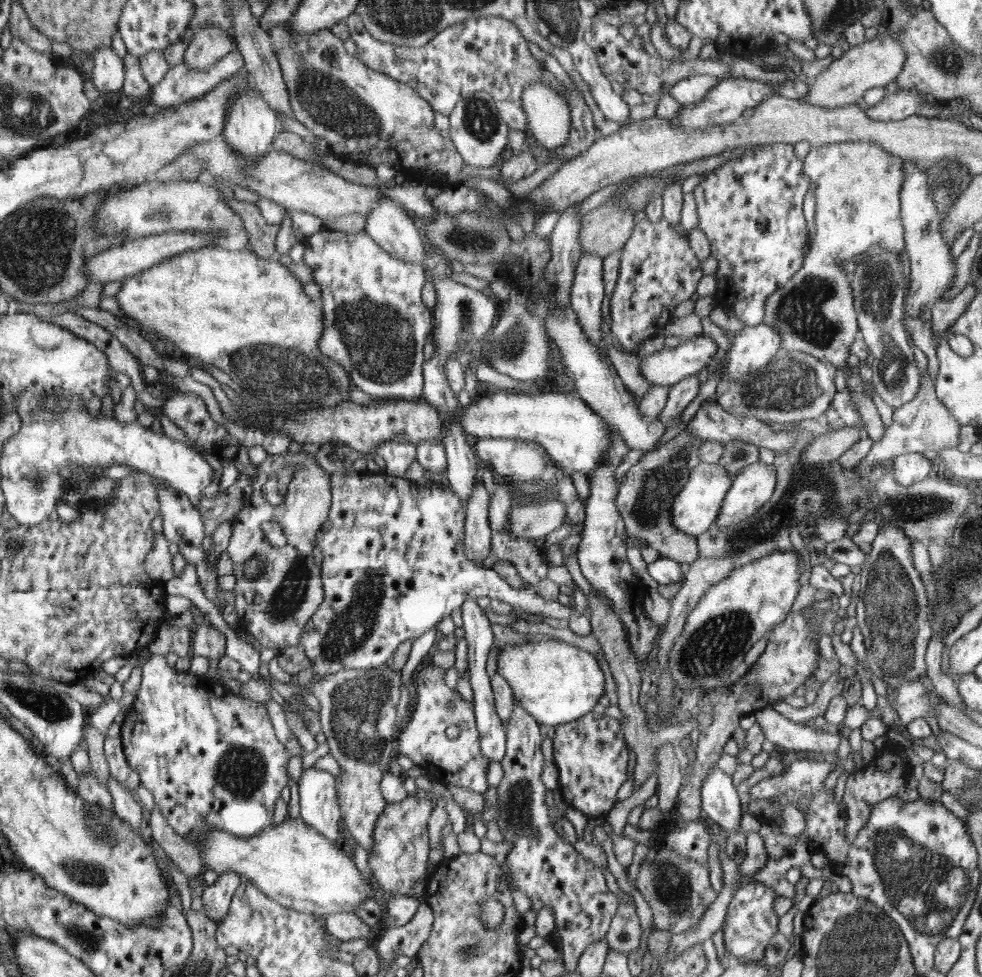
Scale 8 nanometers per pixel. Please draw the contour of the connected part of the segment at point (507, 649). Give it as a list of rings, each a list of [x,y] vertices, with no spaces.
[[[564,641],[506,645],[496,656],[500,676],[510,684],[520,707],[539,725],[564,725],[584,717],[604,694],[604,674],[592,653]]]

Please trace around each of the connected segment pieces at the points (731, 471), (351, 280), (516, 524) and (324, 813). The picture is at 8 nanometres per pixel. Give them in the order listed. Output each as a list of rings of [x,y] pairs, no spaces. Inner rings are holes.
[[[742,442],[724,443],[724,452],[722,458],[717,463],[719,466],[726,468],[727,474],[736,479],[736,476],[749,465],[759,461],[760,450],[757,445]]]
[[[324,230],[306,237],[303,262],[314,270],[314,280],[320,286],[325,328],[320,337],[320,350],[336,360],[351,376],[352,383],[371,398],[379,401],[418,400],[423,394],[422,364],[424,342],[432,332],[432,314],[421,299],[426,284],[425,269],[418,262],[404,262],[388,254],[367,234],[366,230],[352,234],[352,230]]]
[[[555,499],[541,504],[519,504],[511,510],[511,532],[518,538],[543,538],[562,526],[565,507]]]
[[[310,766],[308,770],[303,768],[297,784],[300,819],[336,843],[340,836],[340,806],[334,776]]]

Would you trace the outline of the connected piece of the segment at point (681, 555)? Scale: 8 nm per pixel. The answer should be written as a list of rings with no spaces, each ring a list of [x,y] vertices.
[[[683,430],[659,450],[647,453],[623,478],[619,497],[615,501],[631,539],[645,538],[649,546],[656,549],[661,556],[671,558],[681,566],[691,566],[699,560],[700,553],[695,536],[678,532],[672,526],[671,505],[687,483],[692,468],[699,464],[697,451],[701,444]]]

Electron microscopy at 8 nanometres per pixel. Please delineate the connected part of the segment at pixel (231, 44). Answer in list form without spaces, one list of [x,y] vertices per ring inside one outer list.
[[[208,25],[197,31],[184,53],[190,70],[208,70],[238,46],[235,36]]]

